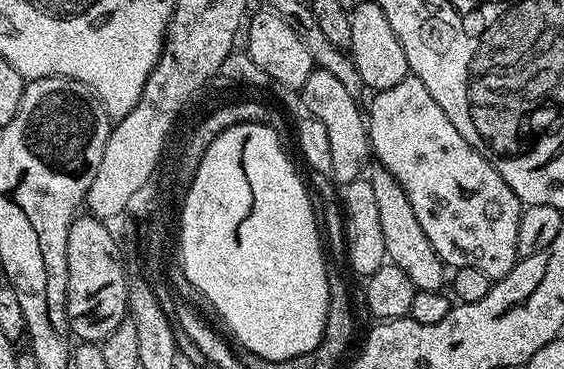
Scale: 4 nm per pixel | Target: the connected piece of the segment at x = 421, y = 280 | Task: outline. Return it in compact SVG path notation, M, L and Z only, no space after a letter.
M378 162L369 167L366 178L370 182L370 190L374 190L374 199L378 205L378 219L382 221L382 239L386 241L386 257L391 263L398 266L398 270L406 273L406 278L414 282L417 290L422 292L439 292L445 287L446 265L440 260L426 236L418 217L414 214L414 207L410 204L410 198L406 190L401 188L396 177L387 172Z

